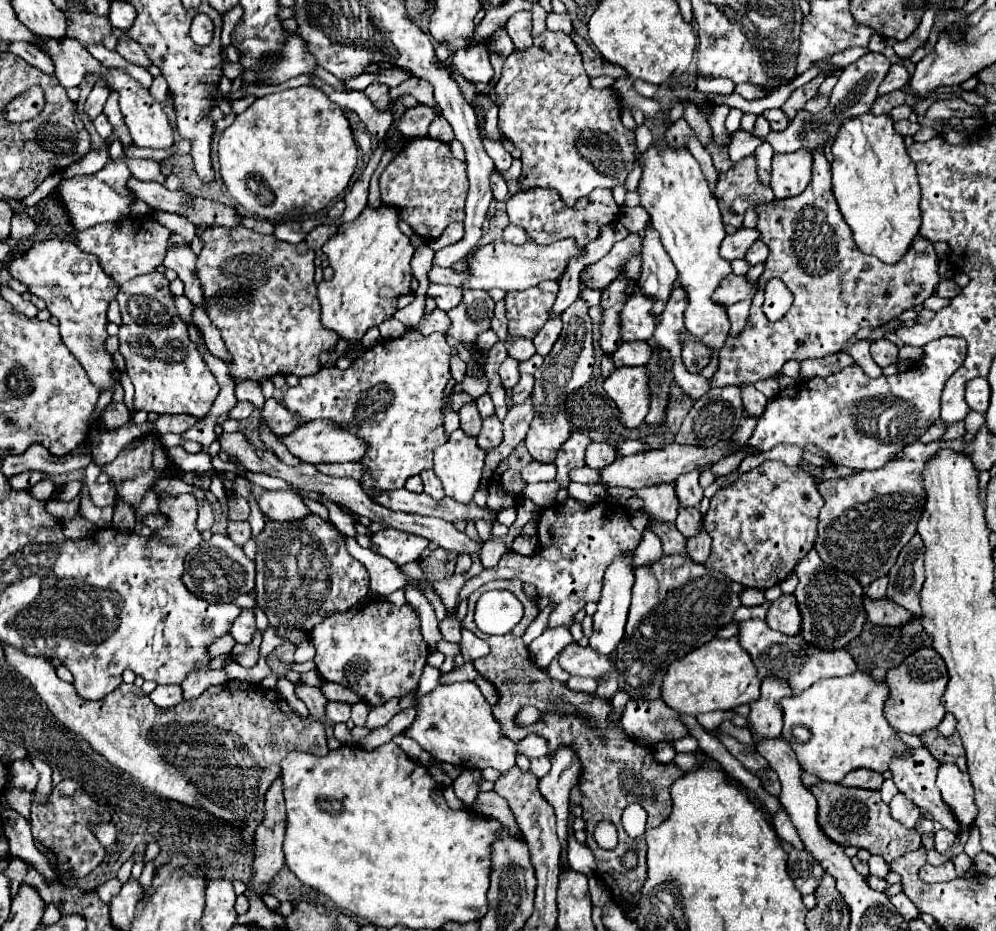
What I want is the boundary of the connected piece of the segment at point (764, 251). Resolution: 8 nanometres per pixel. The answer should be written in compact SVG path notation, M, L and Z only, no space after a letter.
M756 240L756 242L748 248L748 252L746 252L746 260L748 260L750 264L764 262L766 256L768 256L768 248L766 248L766 244L762 244L760 240Z

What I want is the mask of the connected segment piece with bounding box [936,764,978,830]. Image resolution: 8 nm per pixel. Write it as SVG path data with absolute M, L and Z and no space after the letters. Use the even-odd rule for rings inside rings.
M942 764L938 770L938 790L942 792L944 802L954 810L962 830L974 822L978 806L974 804L974 788L970 784L970 774L956 768L956 764Z

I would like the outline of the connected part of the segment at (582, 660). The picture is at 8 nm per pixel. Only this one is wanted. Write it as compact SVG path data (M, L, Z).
M572 642L566 648L562 648L558 662L570 676L604 678L596 689L597 696L604 696L606 700L610 700L618 692L618 674L614 664L608 656L596 654L590 646L582 648L576 642Z

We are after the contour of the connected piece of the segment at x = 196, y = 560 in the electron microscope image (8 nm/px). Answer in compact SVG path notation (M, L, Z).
M214 534L210 538L210 542L200 542L186 556L182 582L186 584L186 588L190 588L192 594L196 594L208 602L232 602L238 594L250 592L254 588L254 562L246 558L246 554L240 546L234 550L234 542L226 534Z

